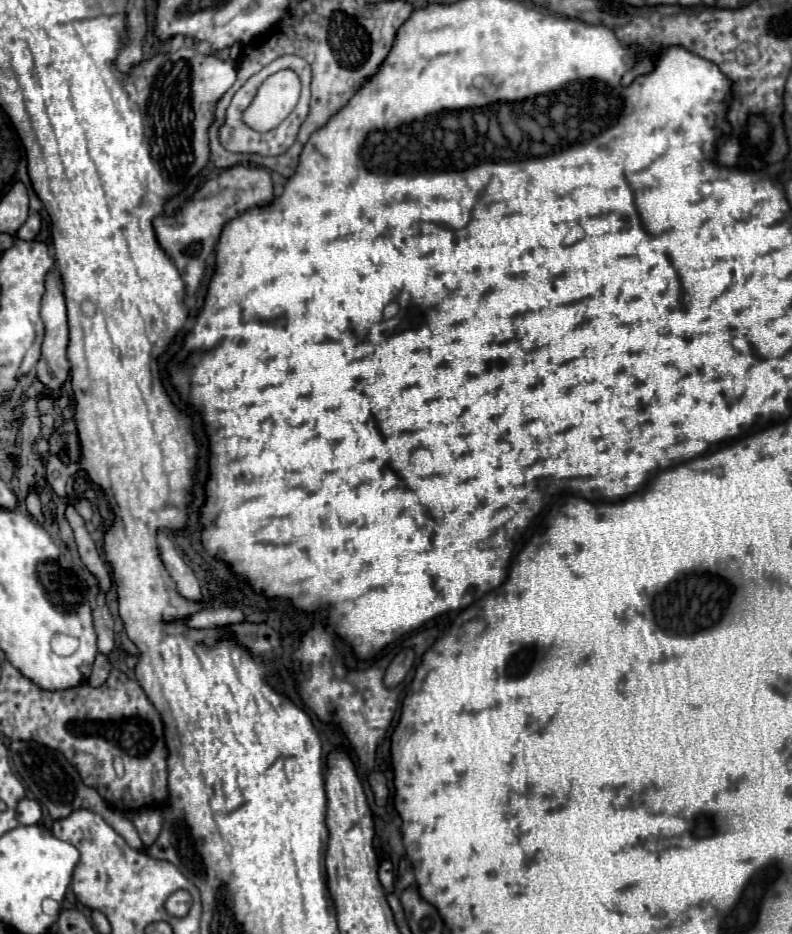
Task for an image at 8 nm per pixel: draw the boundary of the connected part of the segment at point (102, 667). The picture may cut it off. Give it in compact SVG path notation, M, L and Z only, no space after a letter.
M98 654L96 660L94 660L94 666L92 666L92 676L90 676L88 682L90 682L92 686L104 684L106 678L108 678L108 674L110 674L110 670L112 670L110 658L108 658L106 654Z

